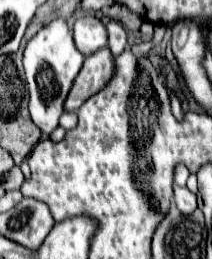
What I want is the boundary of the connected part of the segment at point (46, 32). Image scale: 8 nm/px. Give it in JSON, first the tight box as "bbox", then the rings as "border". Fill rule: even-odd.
{"bbox":[24,19,84,135],"border":[[[54,19],[52,23],[44,25],[28,41],[24,49],[24,71],[30,89],[30,115],[42,133],[50,135],[58,127],[58,119],[64,113],[64,97],[68,95],[68,89],[72,87],[82,61],[84,55],[78,53],[72,41],[72,31],[64,19]]]}

